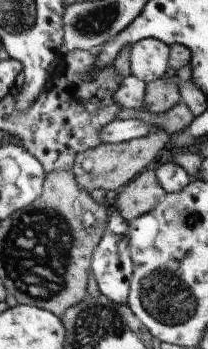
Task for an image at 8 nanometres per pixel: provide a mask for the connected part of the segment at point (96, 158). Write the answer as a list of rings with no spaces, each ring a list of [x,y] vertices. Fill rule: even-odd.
[[[154,128],[139,138],[117,144],[98,143],[93,148],[79,153],[72,169],[78,185],[89,193],[98,188],[119,192],[140,172],[152,166],[152,160],[160,153],[160,149],[164,149],[166,143],[170,143],[171,135],[162,128]]]

